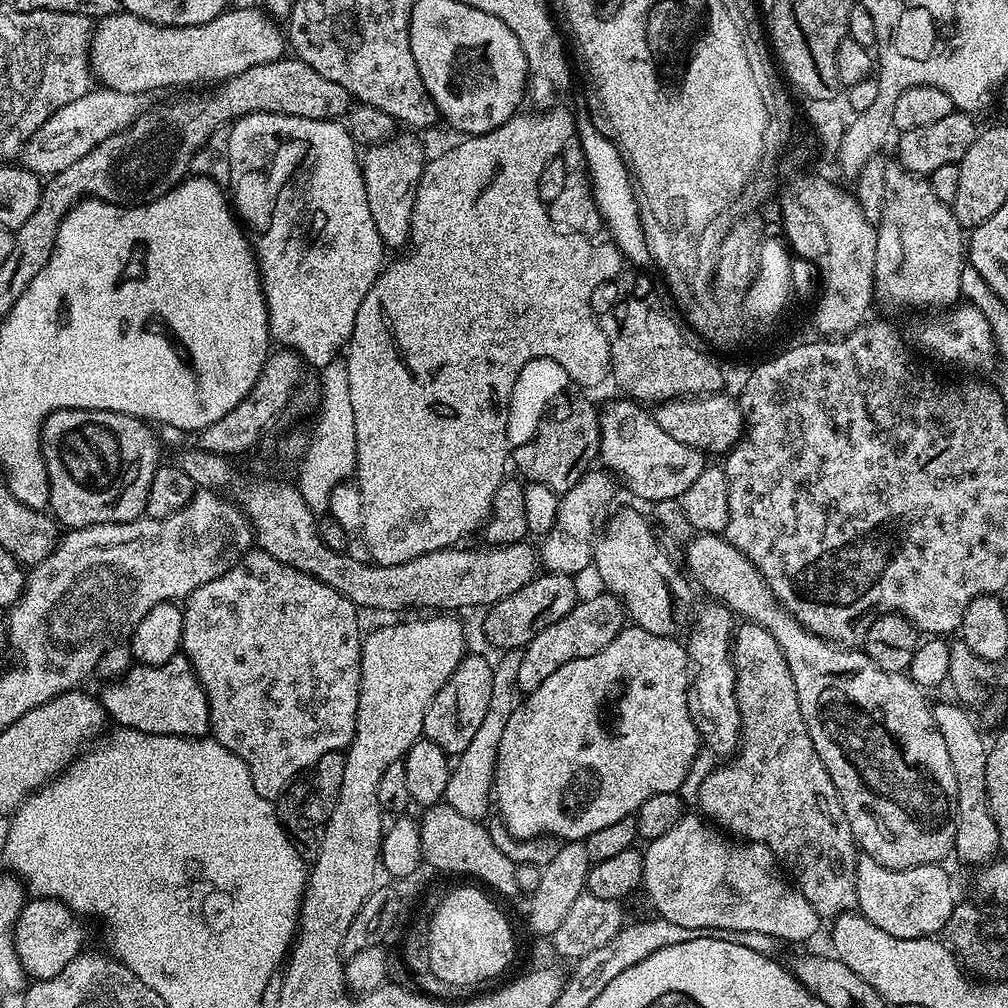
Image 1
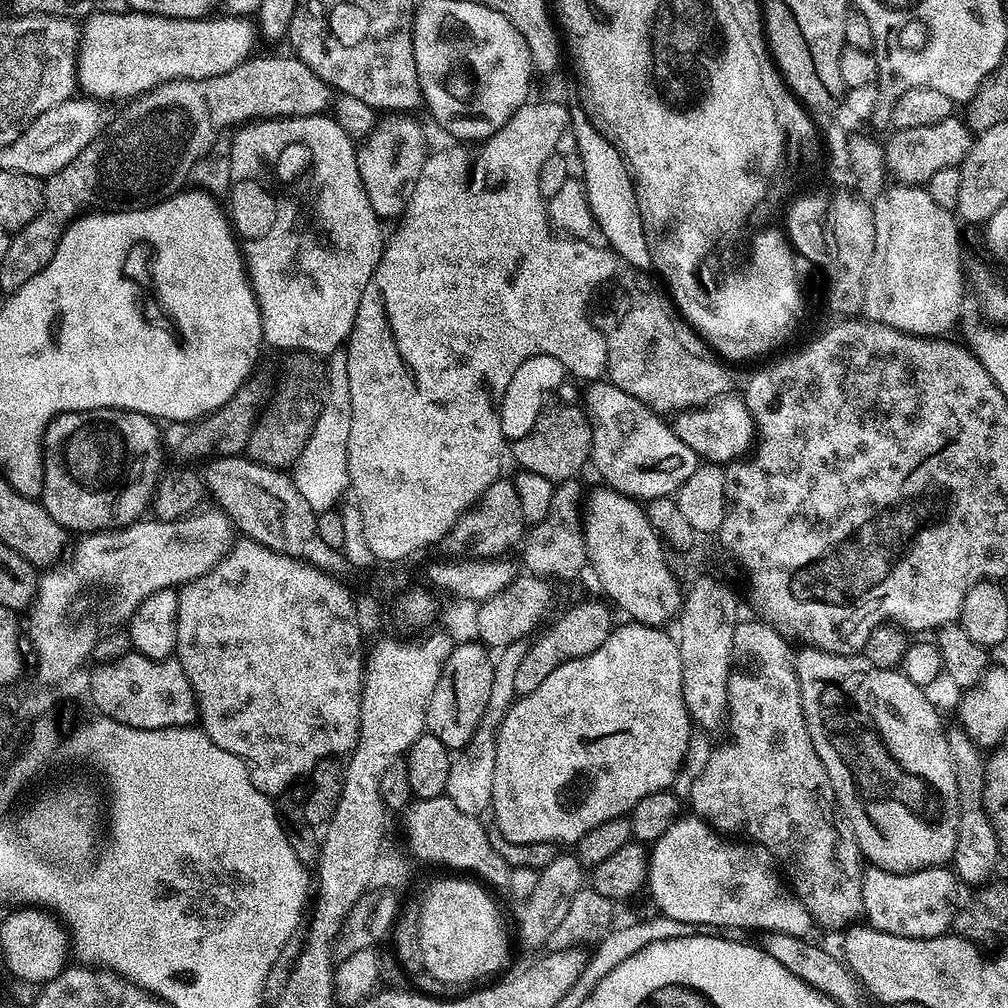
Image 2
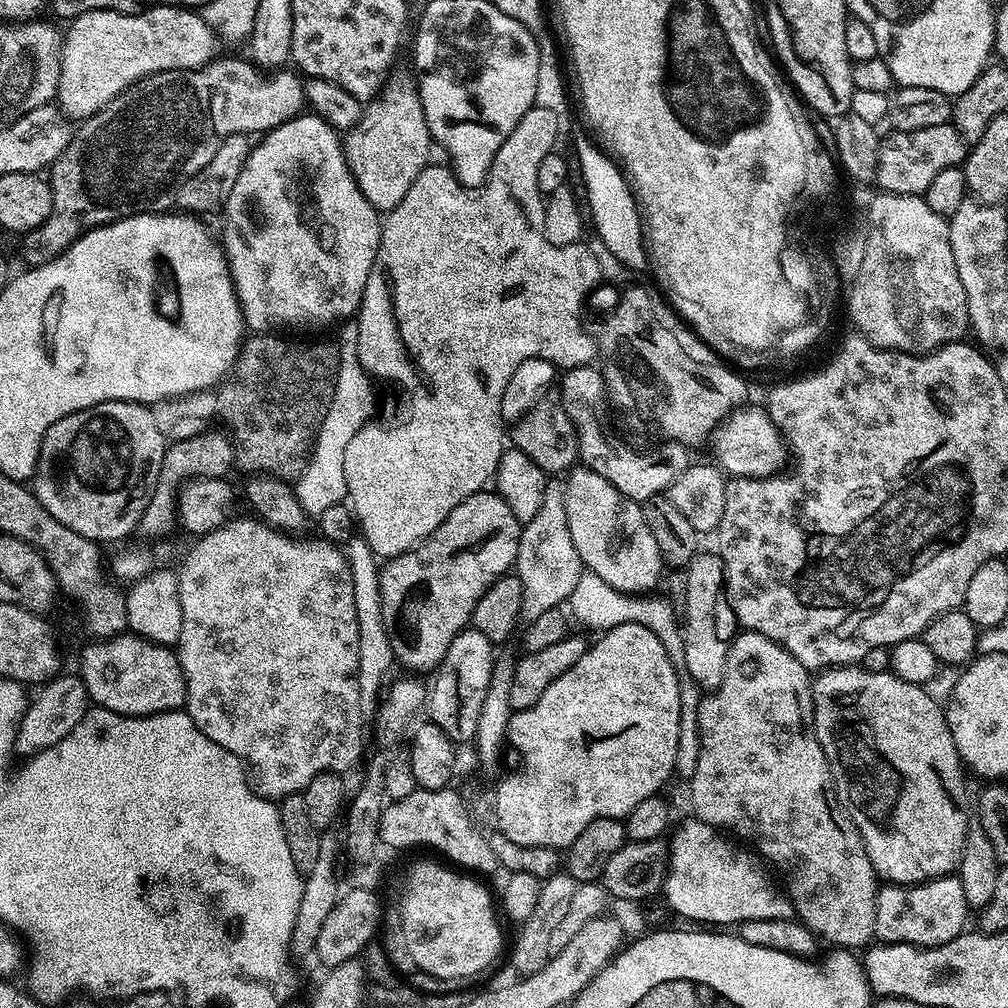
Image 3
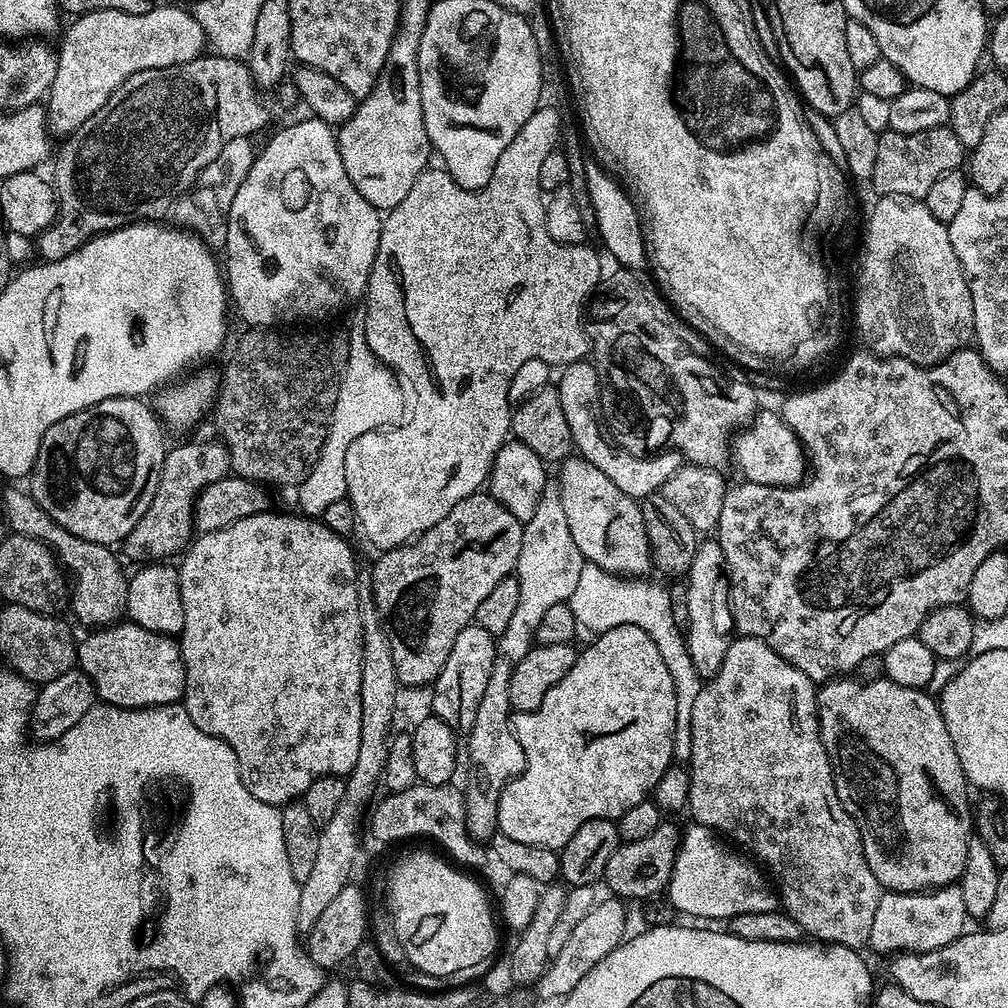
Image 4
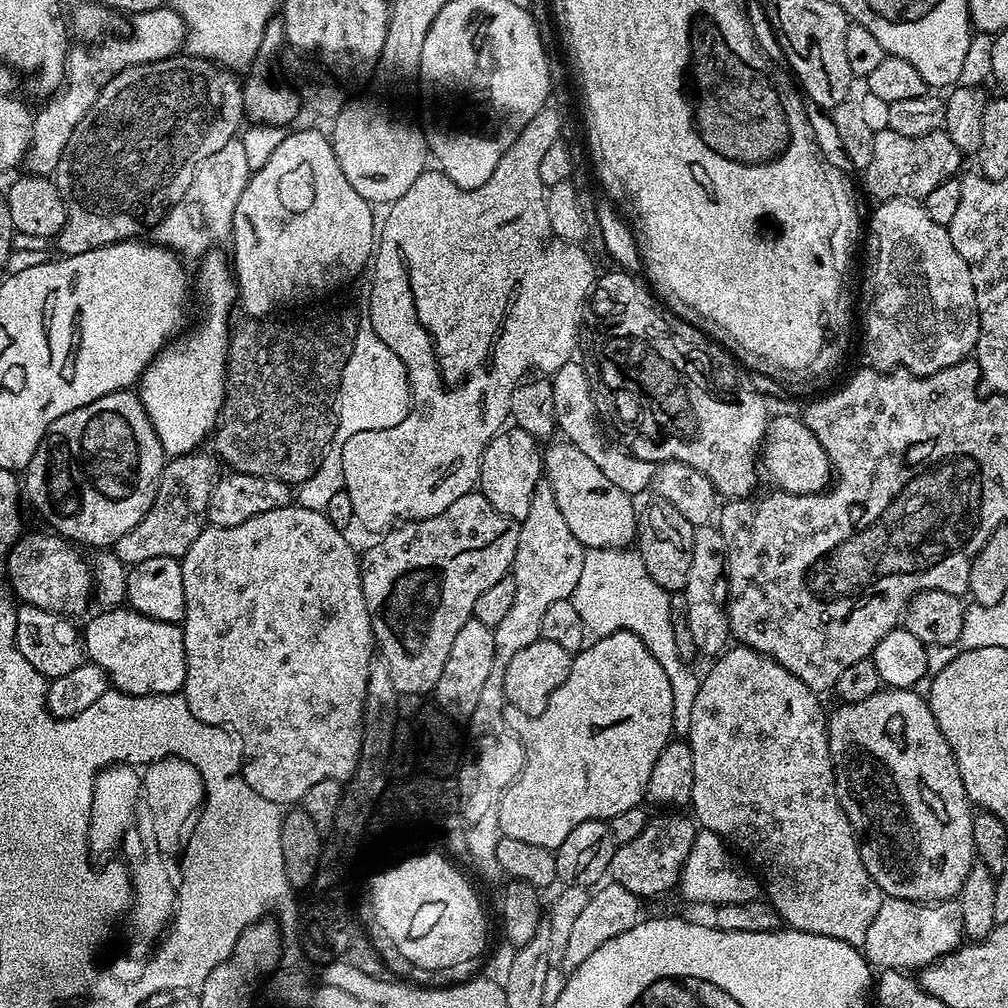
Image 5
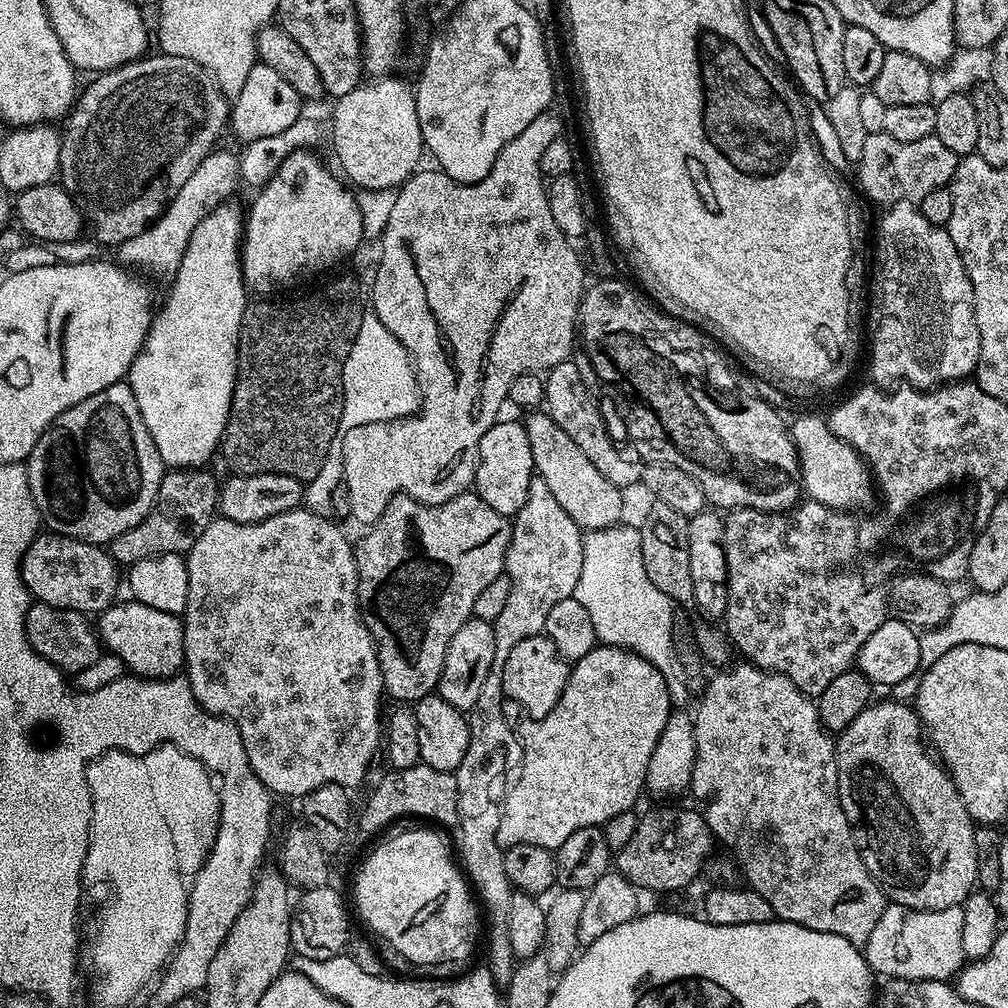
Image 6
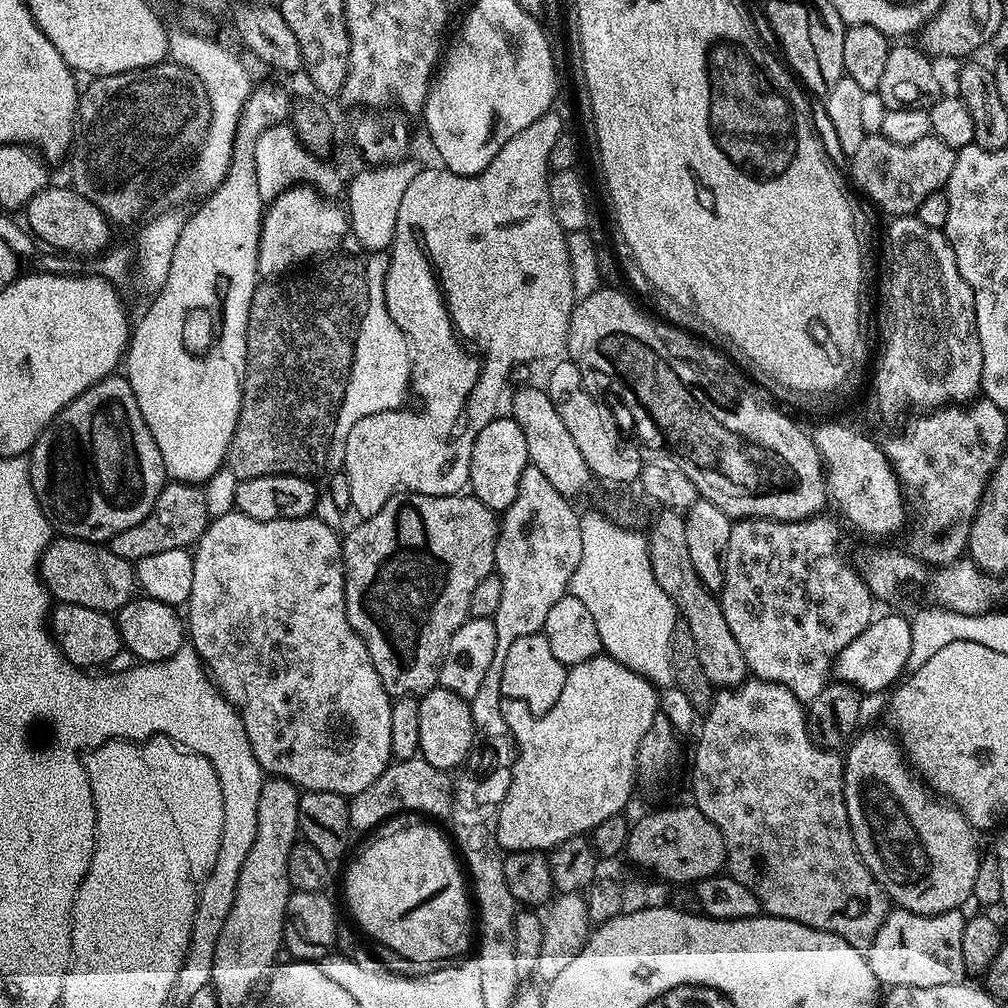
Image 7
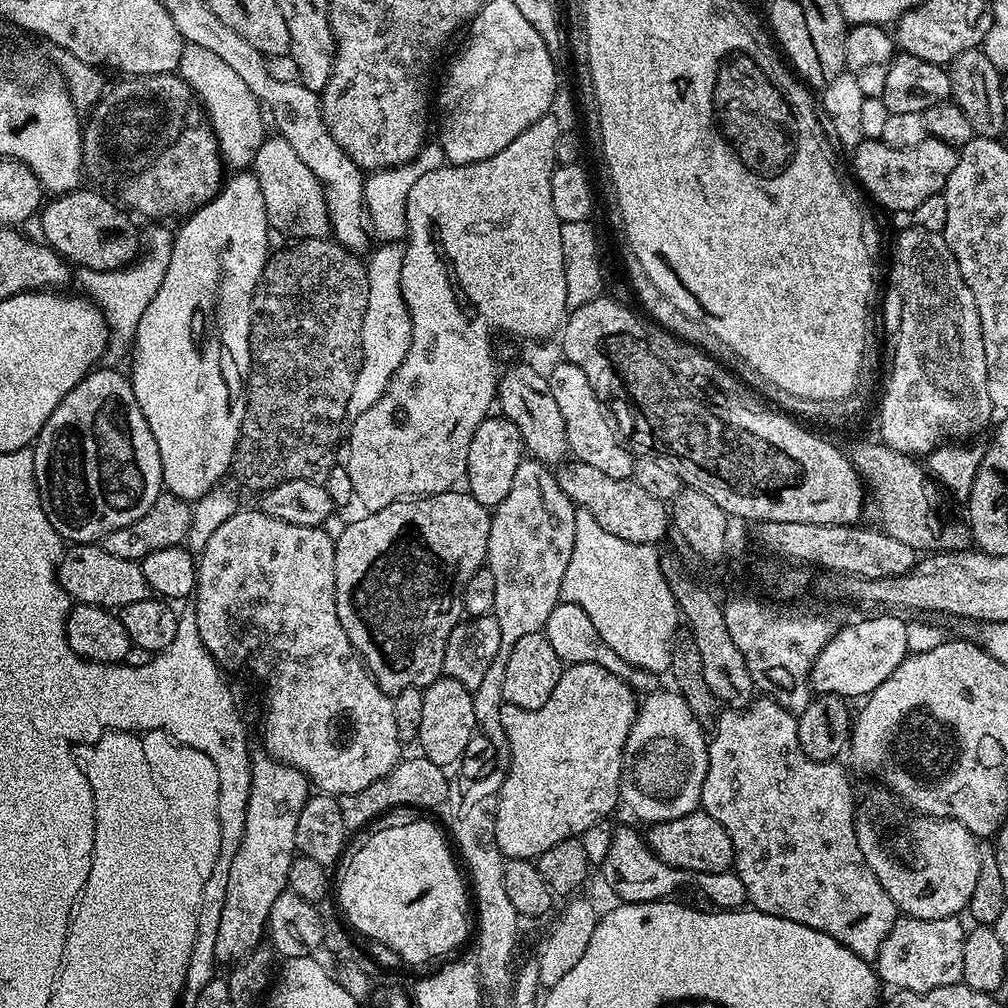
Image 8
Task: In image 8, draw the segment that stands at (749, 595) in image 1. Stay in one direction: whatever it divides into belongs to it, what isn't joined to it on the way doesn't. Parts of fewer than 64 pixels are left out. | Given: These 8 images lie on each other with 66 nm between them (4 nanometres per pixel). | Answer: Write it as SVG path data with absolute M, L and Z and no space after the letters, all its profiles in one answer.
M883 786L875 787L866 789L856 806L856 837L862 858L870 870L874 870L878 882L882 882L886 894L894 898L903 915L923 920L960 916L967 909L970 894L974 894L974 886L978 883L982 848L976 845L979 844L977 837L957 820L939 820L936 816L922 816L911 810L888 812L892 808L893 793Z

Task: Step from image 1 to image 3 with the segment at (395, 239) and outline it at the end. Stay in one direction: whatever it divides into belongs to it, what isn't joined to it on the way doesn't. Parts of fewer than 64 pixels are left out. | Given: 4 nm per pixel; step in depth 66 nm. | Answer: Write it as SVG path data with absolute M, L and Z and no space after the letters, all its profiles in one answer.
M391 79L375 100L367 101L360 121L342 140L348 169L356 179L364 197L377 210L391 210L406 198L406 190L414 186L414 178L430 163L434 141L417 85L408 80Z

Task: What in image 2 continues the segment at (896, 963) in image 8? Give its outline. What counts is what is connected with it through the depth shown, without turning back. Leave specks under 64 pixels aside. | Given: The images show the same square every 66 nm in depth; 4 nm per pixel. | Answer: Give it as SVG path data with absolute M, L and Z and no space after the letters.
M865 867L862 898L864 916L873 928L902 938L934 938L953 927L958 911L958 881L951 867L927 868L917 872L884 872Z

